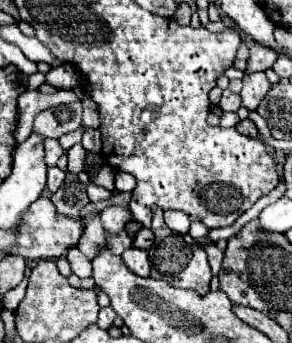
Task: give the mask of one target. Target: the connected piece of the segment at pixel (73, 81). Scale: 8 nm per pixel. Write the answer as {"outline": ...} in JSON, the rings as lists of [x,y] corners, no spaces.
{"outline":[[[71,63],[51,67],[47,73],[47,83],[55,89],[75,89],[79,85],[79,71]]]}

